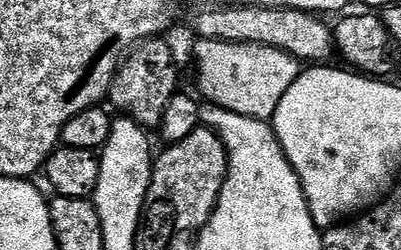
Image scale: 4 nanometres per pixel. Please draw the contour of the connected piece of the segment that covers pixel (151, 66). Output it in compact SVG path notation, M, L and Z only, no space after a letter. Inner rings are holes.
M148 39L140 41L126 57L123 58L119 69L115 73L115 78L111 84L111 92L109 101L119 108L120 114L131 117L142 125L144 130L158 130L161 119L165 115L165 107L169 107L169 99L173 99L173 95L180 88L179 85L179 69L175 66L175 53L171 50L171 45L167 39Z

